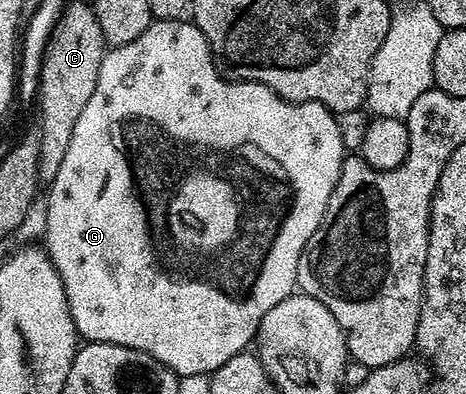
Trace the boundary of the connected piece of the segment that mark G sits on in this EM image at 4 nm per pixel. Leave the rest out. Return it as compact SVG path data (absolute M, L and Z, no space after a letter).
M154 20L147 32L131 40L131 44L106 49L99 80L95 80L95 92L91 92L83 116L75 120L75 132L71 132L71 144L67 144L63 165L55 172L55 180L47 186L49 207L45 210L43 246L63 280L71 320L78 335L85 342L119 344L123 348L147 352L181 378L212 374L219 364L227 364L231 356L242 353L248 347L245 345L256 339L263 316L267 316L279 300L294 293L299 256L307 240L315 236L323 212L327 212L327 200L331 200L331 192L335 192L346 157L337 115L332 110L318 102L288 102L263 84L226 78L217 69L203 32L199 32L192 21Z

